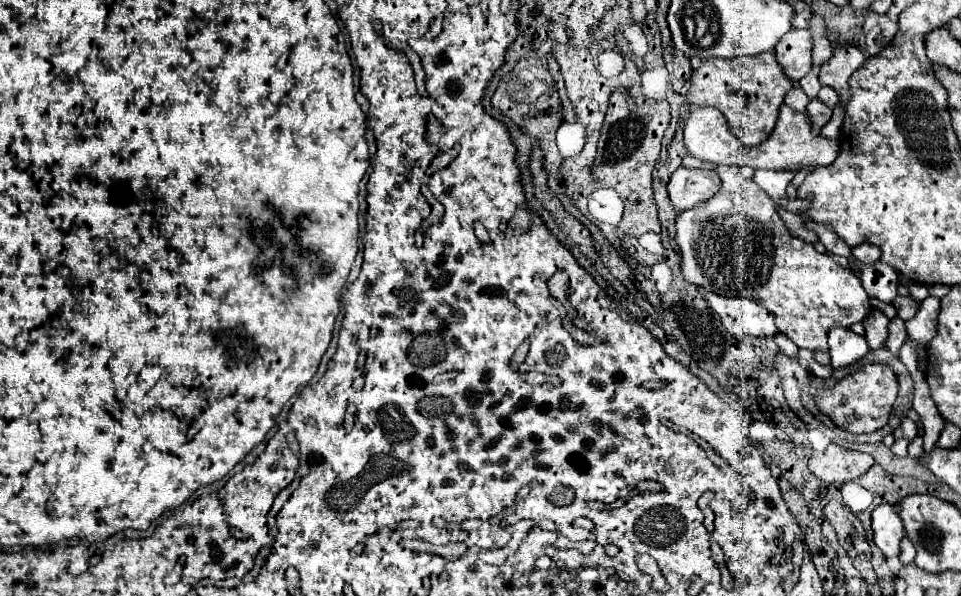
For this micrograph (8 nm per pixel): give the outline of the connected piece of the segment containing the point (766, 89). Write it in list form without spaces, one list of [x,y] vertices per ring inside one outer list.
[[[766,51],[756,57],[734,57],[734,59],[708,59],[692,73],[692,85],[686,93],[688,103],[712,105],[722,111],[728,119],[730,129],[746,147],[762,143],[774,129],[778,109],[784,95],[792,89],[792,81],[782,73],[774,51]]]

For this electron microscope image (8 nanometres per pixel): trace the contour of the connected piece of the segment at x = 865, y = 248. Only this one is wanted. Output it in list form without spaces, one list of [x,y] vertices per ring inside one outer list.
[[[862,243],[862,245],[858,245],[858,247],[852,249],[852,255],[854,255],[860,263],[868,265],[868,263],[872,263],[872,261],[876,261],[876,259],[880,257],[880,249],[874,247],[874,245],[870,245],[870,243]]]

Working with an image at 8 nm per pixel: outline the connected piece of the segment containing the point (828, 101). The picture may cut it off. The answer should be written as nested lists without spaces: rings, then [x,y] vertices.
[[[822,87],[818,93],[818,101],[822,101],[824,105],[828,105],[832,109],[838,103],[838,93],[832,87]]]

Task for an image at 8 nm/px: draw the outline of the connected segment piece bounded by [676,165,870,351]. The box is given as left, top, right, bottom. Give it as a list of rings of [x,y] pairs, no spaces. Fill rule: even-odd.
[[[724,165],[716,169],[722,185],[720,191],[696,207],[684,211],[676,219],[676,247],[680,251],[680,267],[686,281],[724,295],[724,297],[748,297],[762,303],[774,313],[776,329],[794,341],[800,349],[828,351],[826,333],[832,325],[854,325],[870,315],[868,295],[860,279],[846,267],[840,267],[832,255],[818,253],[814,245],[804,239],[790,237],[788,227],[776,213],[772,197],[762,191],[752,179],[744,179],[738,167]]]

